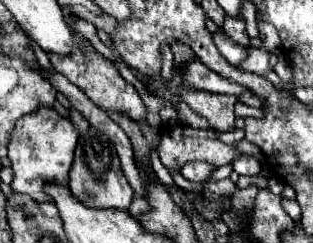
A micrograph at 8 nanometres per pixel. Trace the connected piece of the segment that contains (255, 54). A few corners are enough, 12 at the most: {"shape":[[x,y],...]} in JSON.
{"shape":[[248,47],[240,69],[268,79],[276,89],[294,91],[272,71],[268,55]]}

